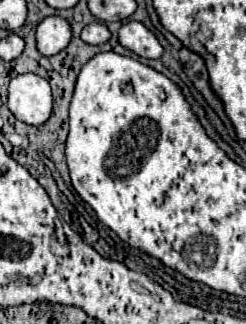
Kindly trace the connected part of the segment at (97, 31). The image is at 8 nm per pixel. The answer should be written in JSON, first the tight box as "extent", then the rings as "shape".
{"extent":[82,23,110,45],"shape":[[[90,23],[82,31],[82,39],[90,45],[102,45],[110,39],[110,31],[104,23]]]}

